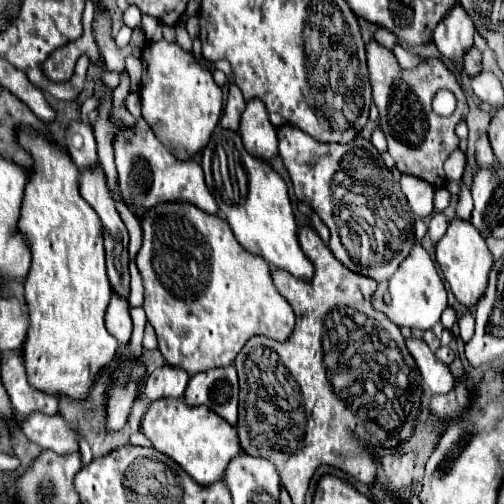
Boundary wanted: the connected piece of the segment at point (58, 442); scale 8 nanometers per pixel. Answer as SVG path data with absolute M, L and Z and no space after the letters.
M32 413L20 423L20 427L22 433L28 437L28 441L40 445L42 449L50 449L58 455L78 451L78 441L74 431L60 415Z

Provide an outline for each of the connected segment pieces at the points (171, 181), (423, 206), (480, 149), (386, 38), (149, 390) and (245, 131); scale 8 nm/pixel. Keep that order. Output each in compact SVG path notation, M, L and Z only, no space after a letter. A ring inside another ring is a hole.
M138 119L134 127L126 127L114 137L116 167L120 175L120 189L130 211L140 217L152 205L160 201L188 201L208 213L216 213L216 201L204 183L202 167L196 159L178 159L152 131L152 127Z
M402 175L402 191L408 199L410 209L418 217L428 217L433 212L433 187L416 179L414 175Z
M482 135L480 141L476 143L476 161L478 161L478 167L492 167L492 161L494 159L494 153L492 153L492 147L488 143L488 137Z
M386 29L376 31L376 33L374 33L374 39L380 41L380 45L384 45L384 47L390 49L390 51L396 47L396 35L390 33L390 31L386 31Z
M164 365L148 375L146 385L144 385L144 393L150 401L166 399L166 397L178 399L184 395L188 379L190 379L190 375L182 367Z
M250 99L246 103L246 111L242 113L240 131L244 147L252 151L252 155L262 157L264 161L278 155L278 139L276 129L268 119L266 107L260 99Z

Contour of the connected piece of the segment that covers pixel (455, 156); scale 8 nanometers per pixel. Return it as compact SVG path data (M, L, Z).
M454 151L446 161L446 179L448 181L460 181L462 173L464 173L464 165L466 165L464 153L462 151Z

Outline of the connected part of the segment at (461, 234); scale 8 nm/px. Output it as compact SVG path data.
M454 219L448 225L446 235L436 243L436 261L440 263L444 277L452 289L452 293L456 295L456 299L462 305L476 305L478 299L484 295L486 291L486 283L488 283L488 273L492 267L492 255L486 247L484 237L472 227L470 221L464 219Z

